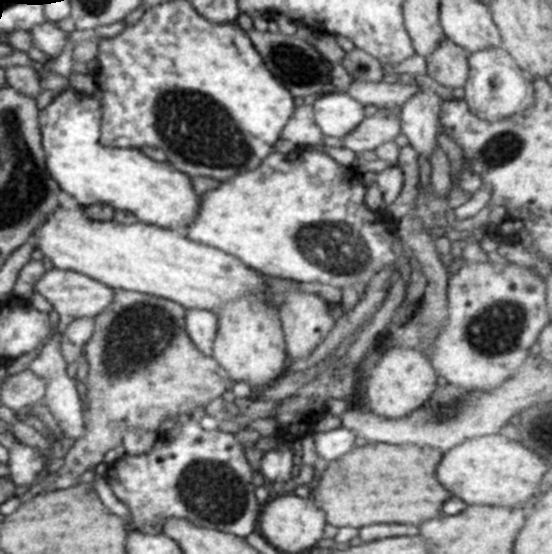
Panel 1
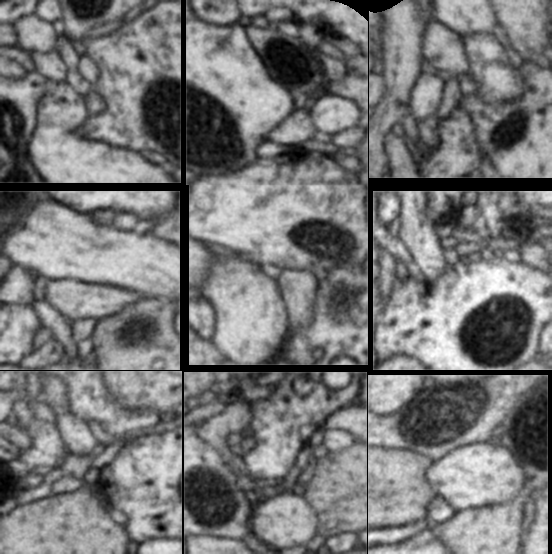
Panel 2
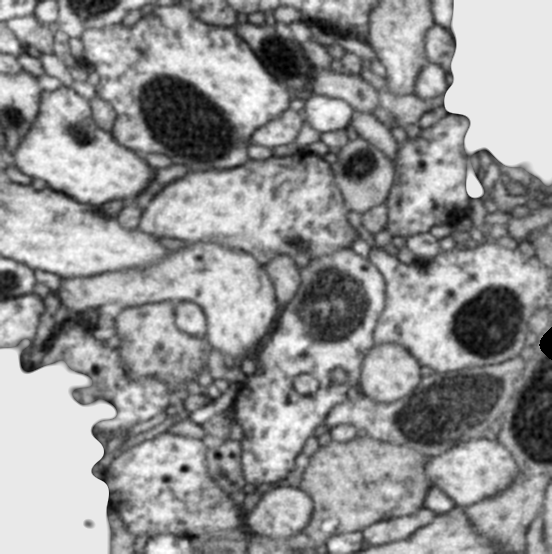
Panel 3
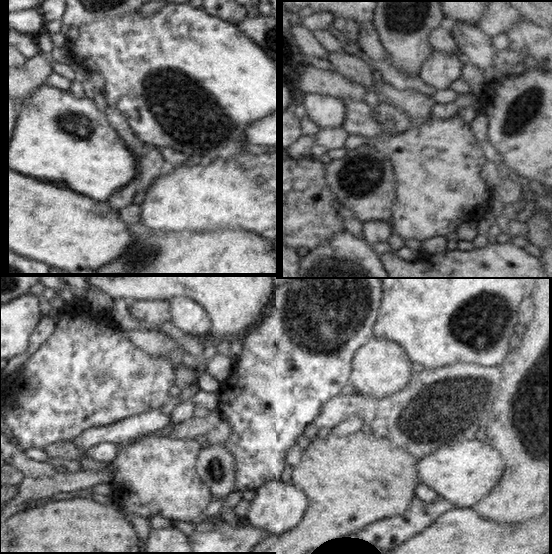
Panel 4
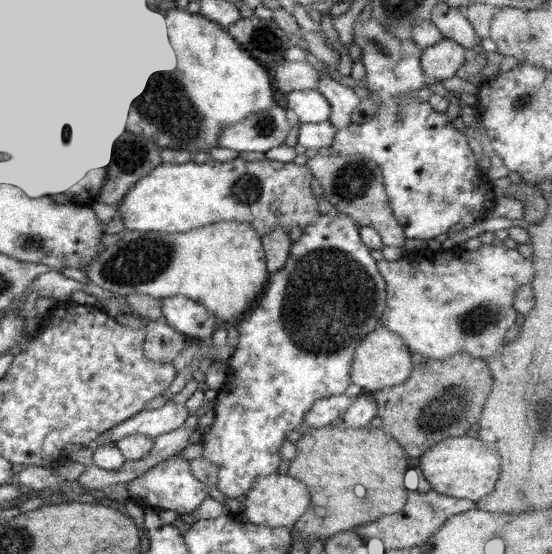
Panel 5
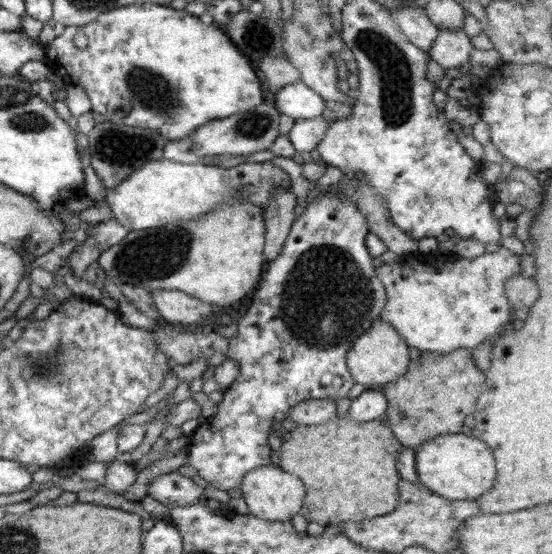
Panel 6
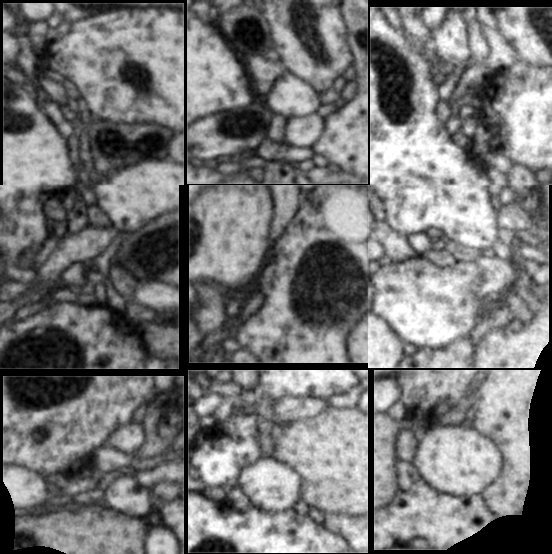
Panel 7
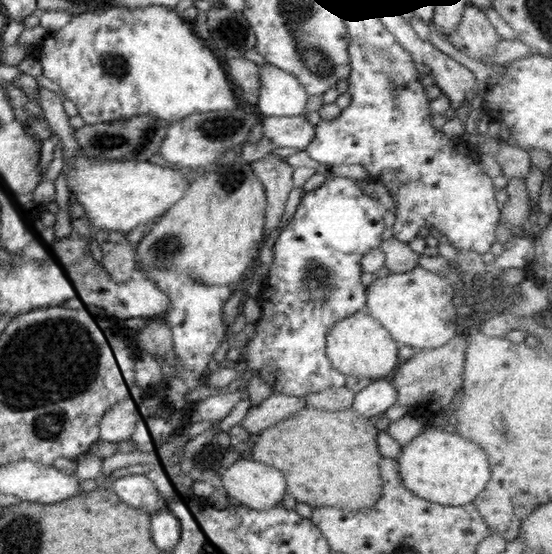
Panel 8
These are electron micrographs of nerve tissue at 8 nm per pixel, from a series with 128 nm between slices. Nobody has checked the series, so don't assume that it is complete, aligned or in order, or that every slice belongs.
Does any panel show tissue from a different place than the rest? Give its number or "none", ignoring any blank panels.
none

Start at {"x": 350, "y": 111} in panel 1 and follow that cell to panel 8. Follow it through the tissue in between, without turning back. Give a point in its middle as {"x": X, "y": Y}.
{"x": 281, "y": 94}

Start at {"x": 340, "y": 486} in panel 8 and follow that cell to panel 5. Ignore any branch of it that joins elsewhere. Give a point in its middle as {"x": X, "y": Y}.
{"x": 356, "y": 475}

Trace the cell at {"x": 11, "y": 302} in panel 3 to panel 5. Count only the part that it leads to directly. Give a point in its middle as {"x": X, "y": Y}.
{"x": 0, "y": 336}

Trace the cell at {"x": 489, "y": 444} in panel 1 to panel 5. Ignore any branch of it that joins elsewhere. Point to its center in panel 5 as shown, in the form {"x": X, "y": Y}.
{"x": 464, "y": 468}

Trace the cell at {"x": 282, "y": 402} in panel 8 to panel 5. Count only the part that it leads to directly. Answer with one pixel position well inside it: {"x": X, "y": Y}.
{"x": 324, "y": 413}

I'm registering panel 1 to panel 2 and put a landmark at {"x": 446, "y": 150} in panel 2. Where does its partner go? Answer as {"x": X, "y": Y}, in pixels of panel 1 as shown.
{"x": 446, "y": 157}

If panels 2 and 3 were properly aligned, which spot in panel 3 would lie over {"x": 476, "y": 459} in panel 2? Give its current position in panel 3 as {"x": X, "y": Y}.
{"x": 481, "y": 454}

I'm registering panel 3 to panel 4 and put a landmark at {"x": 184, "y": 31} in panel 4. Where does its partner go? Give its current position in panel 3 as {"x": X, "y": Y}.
{"x": 175, "y": 36}

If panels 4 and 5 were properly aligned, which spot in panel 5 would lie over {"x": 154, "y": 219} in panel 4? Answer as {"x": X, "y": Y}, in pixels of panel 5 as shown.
{"x": 145, "y": 224}

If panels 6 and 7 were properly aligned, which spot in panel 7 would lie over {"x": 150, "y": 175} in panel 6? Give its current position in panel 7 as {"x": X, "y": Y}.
{"x": 153, "y": 178}

